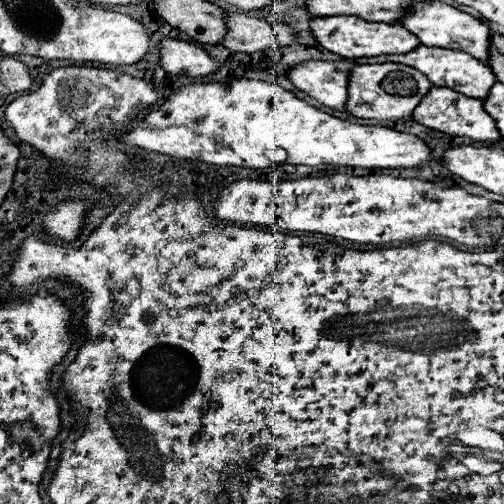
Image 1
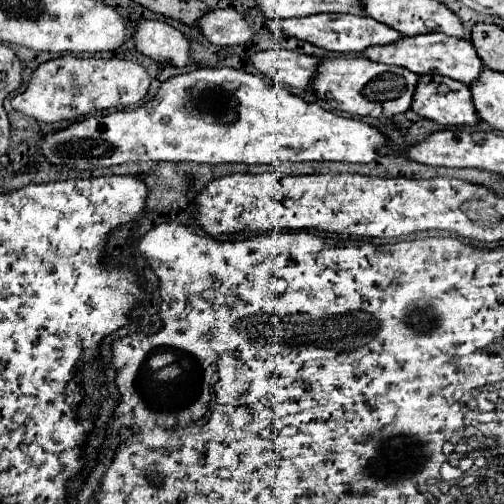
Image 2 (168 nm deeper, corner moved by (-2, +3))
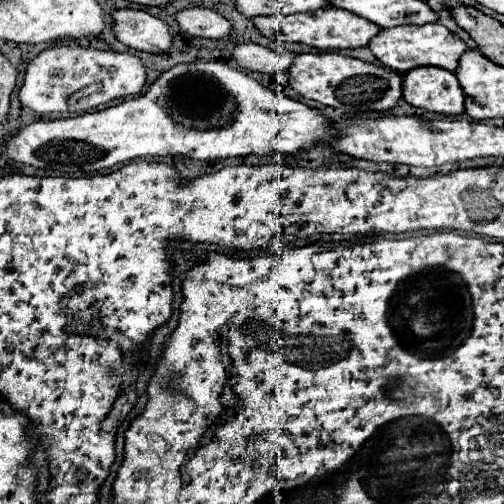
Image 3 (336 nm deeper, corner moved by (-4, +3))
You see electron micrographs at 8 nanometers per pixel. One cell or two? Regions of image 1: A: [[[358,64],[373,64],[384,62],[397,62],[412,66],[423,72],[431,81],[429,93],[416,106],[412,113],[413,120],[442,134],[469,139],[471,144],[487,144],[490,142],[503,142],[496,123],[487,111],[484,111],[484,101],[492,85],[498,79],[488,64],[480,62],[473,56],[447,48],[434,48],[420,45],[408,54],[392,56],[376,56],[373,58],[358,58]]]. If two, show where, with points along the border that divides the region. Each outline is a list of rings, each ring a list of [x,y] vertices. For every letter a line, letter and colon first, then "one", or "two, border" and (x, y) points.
A: two, border (432, 85), (446, 86), (468, 97), (477, 97), (483, 101)

